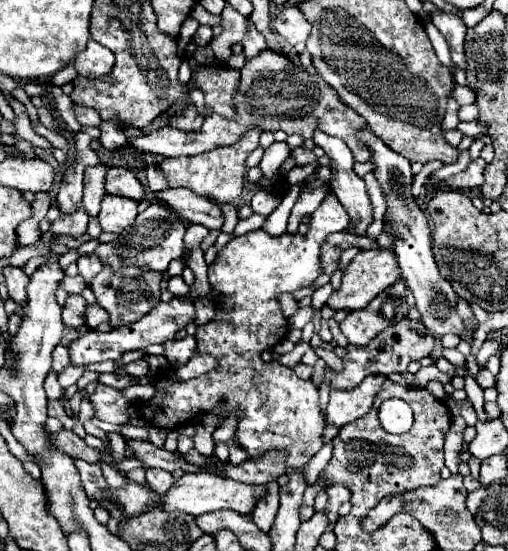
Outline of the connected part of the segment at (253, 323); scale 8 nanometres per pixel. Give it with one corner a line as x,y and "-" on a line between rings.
329,195
323,199
319,209
311,215
311,227
307,235
283,233
273,237
261,229
249,231
243,237
235,237
217,255
215,263
209,265
209,283
223,295
233,297
233,311
223,315
219,308
215,317
207,324
197,327
197,353
211,353
219,359
219,367
189,381
175,381
171,377
155,379
155,395
139,413
143,419
157,427
177,427
191,421
199,413
217,413
219,405
225,403
223,419
239,409
239,425
235,441
247,449
249,457
255,459
267,449
287,449
287,467
305,465
323,445
321,435
325,419
319,409
319,389
311,379
299,379
293,369
279,365
277,361
265,363
261,353
271,349
289,331
289,321
283,317
277,295
293,293
307,287
321,275
319,269
319,247
327,235
343,231
349,225
347,211
339,205
337,197

